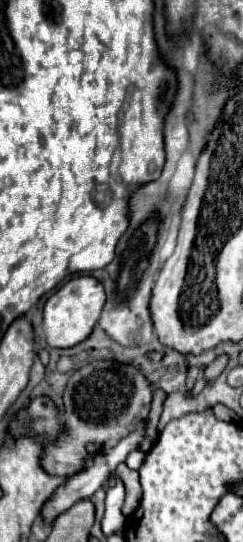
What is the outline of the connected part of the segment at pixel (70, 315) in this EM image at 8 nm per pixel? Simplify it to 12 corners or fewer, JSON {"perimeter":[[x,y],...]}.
{"perimeter":[[83,274],[43,308],[51,348],[83,342],[105,304],[103,284]]}

